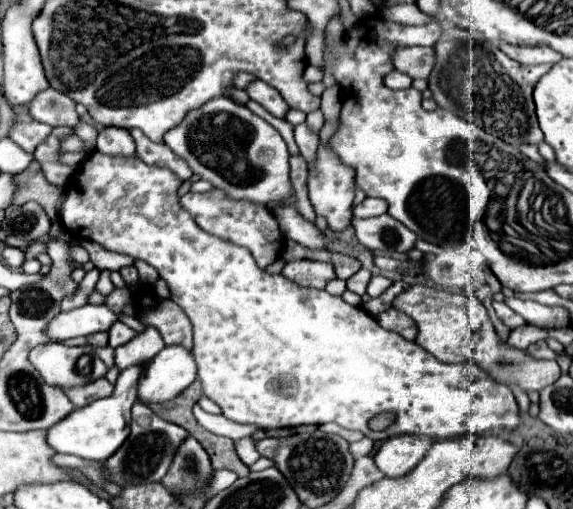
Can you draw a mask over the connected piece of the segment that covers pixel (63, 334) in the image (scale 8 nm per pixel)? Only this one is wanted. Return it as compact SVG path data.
M86 304L70 312L60 312L48 324L46 334L54 340L68 340L96 332L108 332L114 322L118 322L118 314L112 312L106 304L100 306Z

